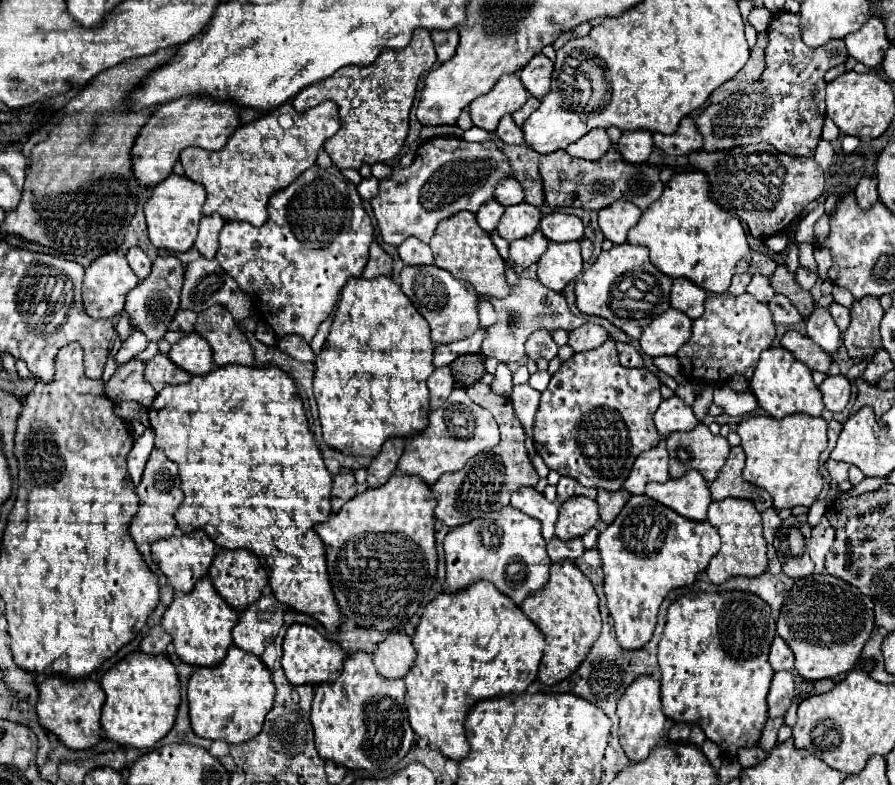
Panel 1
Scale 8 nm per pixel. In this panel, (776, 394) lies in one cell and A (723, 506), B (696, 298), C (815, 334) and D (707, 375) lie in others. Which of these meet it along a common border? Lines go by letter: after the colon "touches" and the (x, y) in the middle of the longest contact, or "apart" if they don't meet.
A: apart
B: apart
C: apart
D: touches (758, 360)

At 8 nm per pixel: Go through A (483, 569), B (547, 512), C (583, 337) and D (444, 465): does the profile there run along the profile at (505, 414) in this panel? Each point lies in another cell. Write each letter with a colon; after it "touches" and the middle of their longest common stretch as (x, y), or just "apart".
A: touches (480, 515)
B: touches (517, 489)
C: apart
D: touches (478, 452)

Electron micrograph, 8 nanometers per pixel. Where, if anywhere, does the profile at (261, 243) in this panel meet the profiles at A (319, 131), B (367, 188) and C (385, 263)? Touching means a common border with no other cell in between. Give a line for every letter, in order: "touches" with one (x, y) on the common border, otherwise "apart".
A: touches (268, 202)
B: touches (358, 193)
C: touches (368, 256)

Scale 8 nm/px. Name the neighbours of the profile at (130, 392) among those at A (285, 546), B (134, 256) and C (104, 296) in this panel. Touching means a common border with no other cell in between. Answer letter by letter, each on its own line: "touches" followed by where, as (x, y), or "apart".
A: touches (153, 400)
B: apart
C: apart

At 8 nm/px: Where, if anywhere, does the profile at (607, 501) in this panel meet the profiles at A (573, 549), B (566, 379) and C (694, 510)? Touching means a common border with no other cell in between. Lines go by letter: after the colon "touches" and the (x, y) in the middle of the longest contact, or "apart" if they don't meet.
A: apart
B: touches (609, 490)
C: apart

